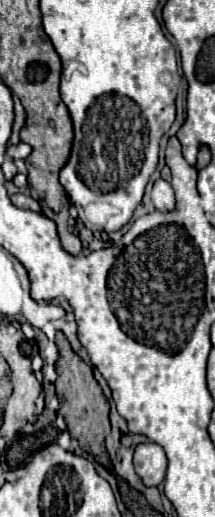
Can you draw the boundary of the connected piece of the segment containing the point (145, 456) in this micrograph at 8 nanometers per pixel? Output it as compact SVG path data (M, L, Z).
M136 445L134 468L138 477L144 479L144 485L156 487L164 481L166 475L166 455L158 445Z

